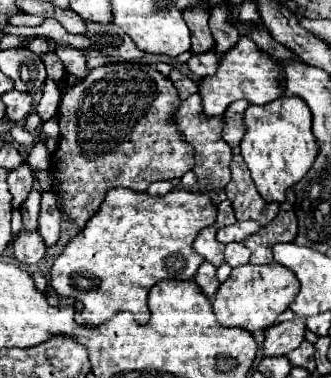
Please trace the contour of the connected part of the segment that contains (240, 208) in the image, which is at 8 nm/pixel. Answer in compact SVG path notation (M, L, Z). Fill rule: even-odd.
M240 154L232 158L230 164L232 170L232 180L226 186L226 196L234 206L236 220L256 220L260 226L266 226L278 212L280 204L278 202L264 202L262 196L258 194L250 172L246 168L246 162Z

